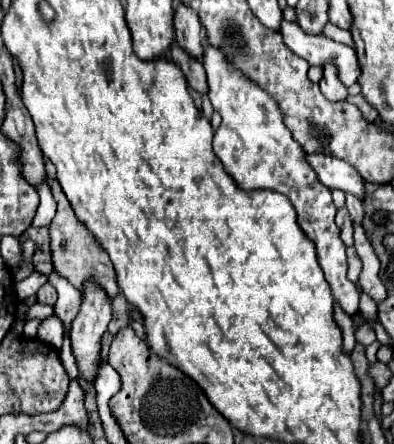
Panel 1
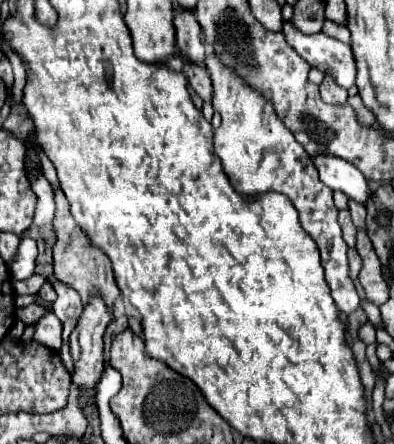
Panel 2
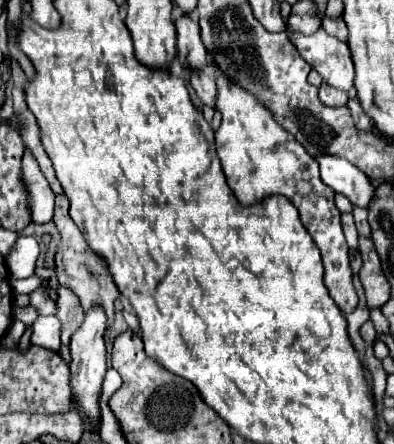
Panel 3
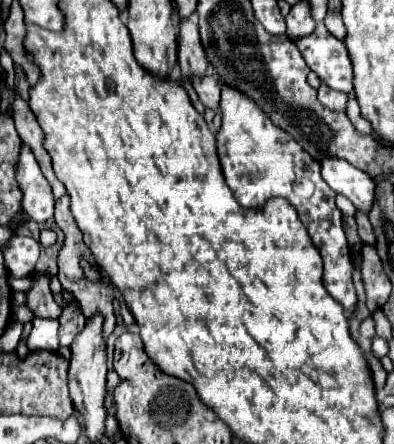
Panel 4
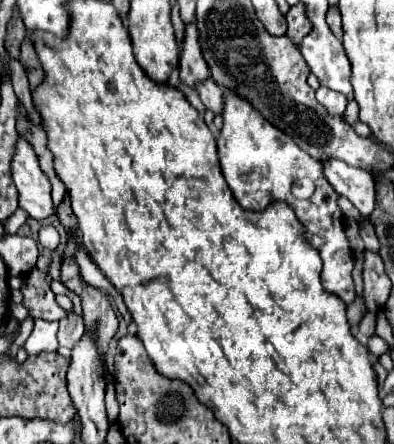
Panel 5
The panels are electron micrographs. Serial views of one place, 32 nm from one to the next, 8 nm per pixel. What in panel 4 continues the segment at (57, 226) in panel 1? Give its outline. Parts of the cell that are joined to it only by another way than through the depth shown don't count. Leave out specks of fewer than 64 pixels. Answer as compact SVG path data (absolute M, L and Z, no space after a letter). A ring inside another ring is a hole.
M62 196L62 198L56 202L54 220L56 220L58 228L64 232L64 244L62 244L62 248L58 250L58 280L60 280L62 288L70 290L70 292L76 296L76 300L80 302L80 308L82 308L82 312L84 312L86 318L92 316L92 314L96 314L96 312L100 312L100 314L104 316L104 334L102 334L102 336L104 336L104 340L106 340L106 338L112 334L114 326L116 326L116 316L114 316L114 308L112 308L112 300L114 300L114 296L116 296L116 288L114 288L114 286L110 284L110 280L104 276L104 272L102 272L100 266L96 264L90 248L84 244L82 232L78 230L76 222L74 222L74 218L72 218L72 214L70 214L70 198L68 198L68 196ZM80 260L90 262L90 264L102 274L102 280L100 280L100 282L88 280L86 274L84 274L84 270L82 270L82 266L80 266Z

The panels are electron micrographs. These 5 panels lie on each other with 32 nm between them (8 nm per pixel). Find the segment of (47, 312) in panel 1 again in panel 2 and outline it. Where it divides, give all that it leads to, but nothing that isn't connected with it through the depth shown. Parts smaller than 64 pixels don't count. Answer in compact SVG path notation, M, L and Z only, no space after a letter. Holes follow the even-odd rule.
M31 304L25 308L17 309L16 317L22 320L25 324L32 324L38 321L46 312L46 309L36 304Z

